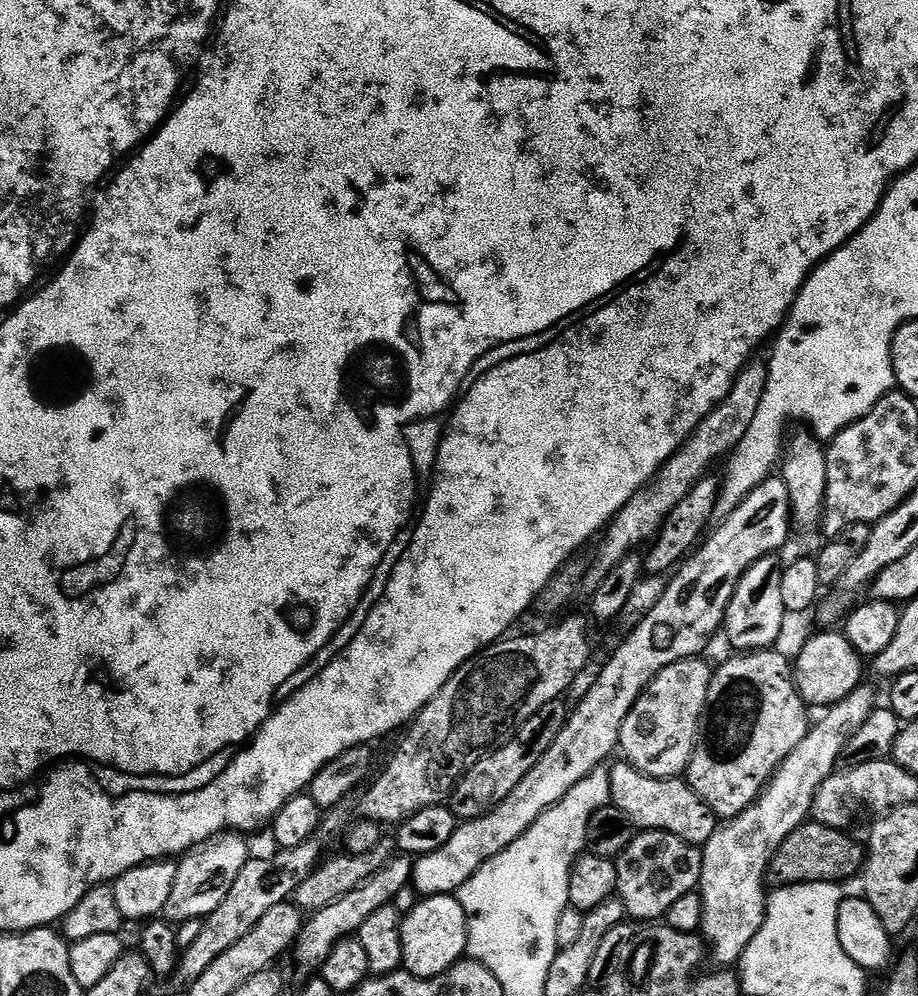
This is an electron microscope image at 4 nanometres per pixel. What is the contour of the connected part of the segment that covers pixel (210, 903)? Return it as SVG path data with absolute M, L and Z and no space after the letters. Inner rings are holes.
M226 834L213 843L187 853L177 865L174 887L162 913L163 919L173 926L207 918L221 906L236 878L250 859L248 846L238 834Z

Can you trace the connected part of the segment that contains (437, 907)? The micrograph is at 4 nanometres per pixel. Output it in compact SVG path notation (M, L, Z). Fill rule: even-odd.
M455 895L429 896L400 925L403 967L420 980L435 980L465 959L468 951L468 915Z

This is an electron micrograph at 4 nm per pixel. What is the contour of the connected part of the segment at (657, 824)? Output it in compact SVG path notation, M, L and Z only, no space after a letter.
M621 762L615 769L611 769L612 801L615 807L626 817L629 825L635 826L644 832L662 832L669 836L676 836L693 846L703 846L710 842L710 838L718 830L718 818L704 804L702 798L683 779L658 780L640 773L628 762Z

